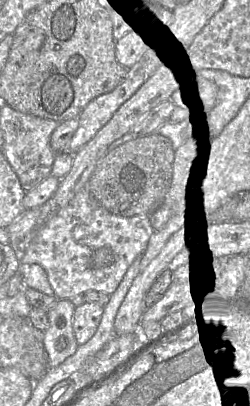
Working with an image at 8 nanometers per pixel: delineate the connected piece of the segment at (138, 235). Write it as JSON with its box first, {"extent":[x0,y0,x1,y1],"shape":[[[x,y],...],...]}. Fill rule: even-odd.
{"extent":[19,186,153,300],"shape":[[[85,186],[65,207],[36,229],[19,251],[20,263],[41,265],[58,299],[70,300],[91,290],[111,295],[134,260],[141,257],[146,250],[153,231],[148,216],[123,217],[113,214],[101,206]]]}

